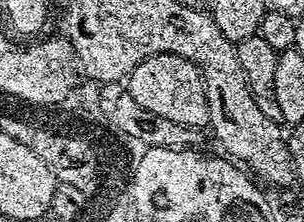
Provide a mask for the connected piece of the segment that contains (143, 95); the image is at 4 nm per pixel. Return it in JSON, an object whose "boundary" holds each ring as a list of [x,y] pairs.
{"boundary":[[[153,54],[130,72],[127,89],[131,96],[135,96],[139,105],[147,108],[147,112],[155,112],[155,116],[176,120],[178,124],[208,127],[209,109],[205,95],[205,79],[201,69],[185,58],[174,54]]]}

